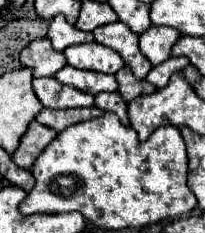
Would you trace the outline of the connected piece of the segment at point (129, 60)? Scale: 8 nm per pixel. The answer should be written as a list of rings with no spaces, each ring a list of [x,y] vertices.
[[[122,21],[96,27],[94,37],[100,45],[106,45],[106,47],[118,51],[120,57],[124,59],[124,63],[136,75],[136,79],[144,79],[148,75],[148,71],[152,69],[150,61],[138,49],[138,35],[132,33],[128,29],[128,25],[124,25]]]

